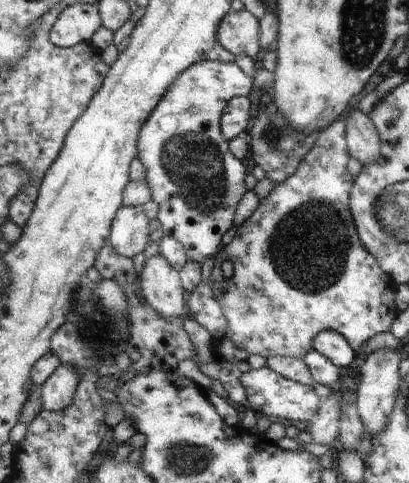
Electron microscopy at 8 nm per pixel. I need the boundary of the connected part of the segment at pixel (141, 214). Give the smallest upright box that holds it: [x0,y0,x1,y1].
[108,207,150,258]

